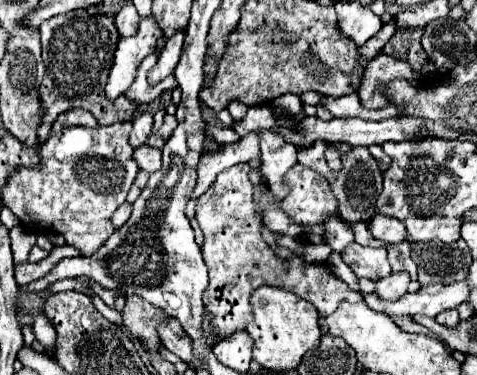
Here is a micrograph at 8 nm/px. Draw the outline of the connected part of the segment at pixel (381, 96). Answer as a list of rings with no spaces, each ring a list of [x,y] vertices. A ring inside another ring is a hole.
[[[377,54],[363,72],[363,82],[359,88],[359,100],[363,108],[383,108],[387,100],[387,84],[395,78],[407,78],[409,82],[419,82],[421,74],[415,74],[407,62],[395,60],[387,54]]]

